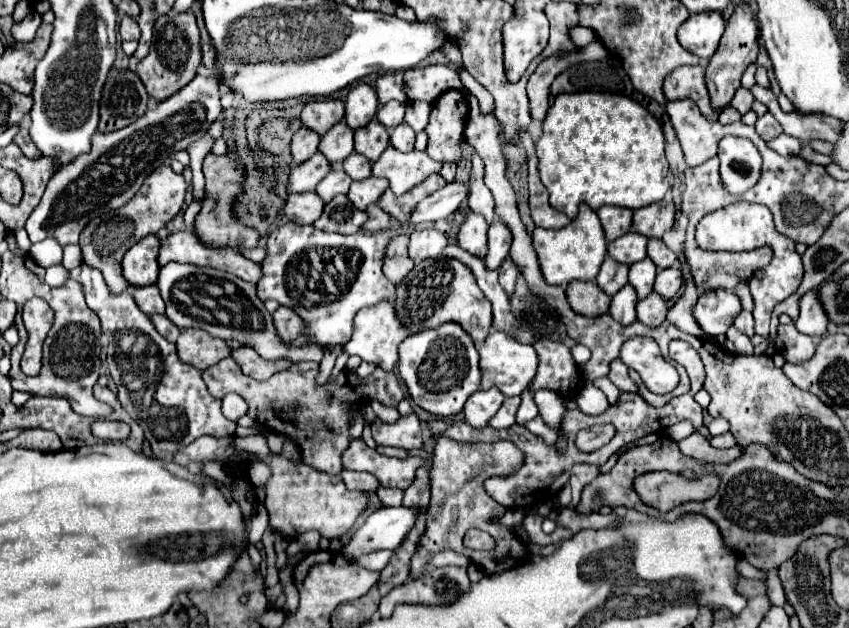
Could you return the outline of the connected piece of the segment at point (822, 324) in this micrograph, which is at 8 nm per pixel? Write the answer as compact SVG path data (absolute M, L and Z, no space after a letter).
M817 289L805 293L799 301L799 319L795 321L795 327L801 331L801 333L807 333L809 337L823 337L827 333L827 315L817 299Z

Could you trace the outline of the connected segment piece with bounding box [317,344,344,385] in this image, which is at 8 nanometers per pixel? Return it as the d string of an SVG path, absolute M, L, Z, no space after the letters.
M333 345L324 350L324 356L320 363L319 375L317 376L317 383L322 385L326 383L335 366L337 357L342 353L344 345Z

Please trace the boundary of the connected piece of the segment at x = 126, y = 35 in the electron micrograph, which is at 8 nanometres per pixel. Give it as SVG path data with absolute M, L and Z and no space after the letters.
M123 15L121 23L119 23L119 35L121 35L121 39L135 39L137 41L141 37L141 29L133 17Z

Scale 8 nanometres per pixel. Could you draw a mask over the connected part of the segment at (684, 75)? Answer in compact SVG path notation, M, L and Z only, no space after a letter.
M705 63L699 65L687 65L671 71L665 77L665 97L667 101L673 99L693 99L701 113L709 119L715 121L719 119L719 109L711 105L711 97L705 85Z

